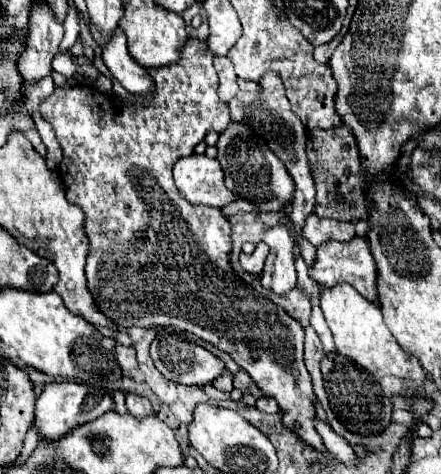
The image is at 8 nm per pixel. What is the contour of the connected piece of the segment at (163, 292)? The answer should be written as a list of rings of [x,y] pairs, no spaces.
[[[189,38],[185,50],[181,50],[181,62],[147,72],[157,86],[157,96],[153,98],[131,96],[121,100],[104,96],[91,86],[67,90],[56,87],[41,104],[41,114],[55,128],[61,144],[63,160],[59,174],[67,200],[77,204],[85,214],[83,228],[89,238],[85,276],[93,302],[119,328],[177,326],[231,354],[265,396],[277,398],[283,410],[283,424],[313,448],[325,450],[321,436],[313,428],[315,394],[303,364],[301,324],[265,296],[257,298],[257,290],[233,272],[229,262],[231,224],[221,210],[187,202],[173,182],[173,164],[183,156],[191,156],[209,130],[221,132],[231,122],[229,108],[217,96],[219,78],[213,68],[213,52],[205,42]]]

